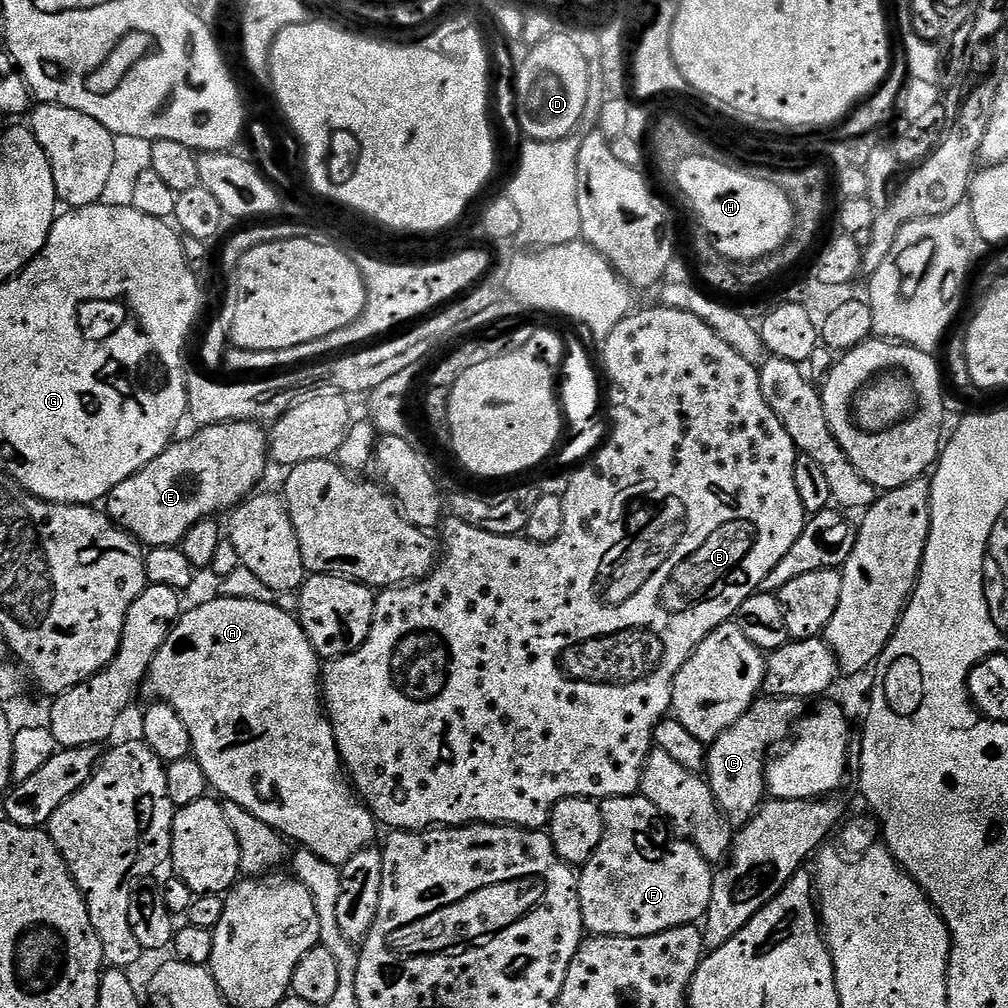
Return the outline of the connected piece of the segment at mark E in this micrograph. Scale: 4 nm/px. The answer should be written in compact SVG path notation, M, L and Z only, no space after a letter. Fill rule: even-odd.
M238 420L231 424L210 424L196 430L193 436L179 440L169 444L154 462L126 478L126 482L118 485L106 498L106 512L112 523L119 524L148 548L179 545L198 522L220 514L216 512L227 513L248 500L254 492L252 487L265 479L265 469L270 463L268 432L260 429L256 422Z

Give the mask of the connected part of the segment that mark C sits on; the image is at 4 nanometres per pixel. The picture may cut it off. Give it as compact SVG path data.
M765 695L755 700L734 726L718 734L718 738L707 745L706 779L729 824L747 824L765 803L766 773L770 763L768 751L775 744L783 745L793 735L794 726L799 725L805 712L805 701Z

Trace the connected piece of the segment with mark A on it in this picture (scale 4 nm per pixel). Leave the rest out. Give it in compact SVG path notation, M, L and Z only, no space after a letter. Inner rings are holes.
M208 600L205 604L190 609L189 612L187 609L174 626L174 630L170 630L170 638L162 642L162 650L154 654L154 662L148 671L146 688L156 695L153 697L157 701L170 705L178 714L178 718L186 722L186 730L190 730L192 739L192 756L202 766L202 770L206 770L209 785L215 791L217 788L224 800L242 806L247 812L254 814L254 818L275 828L281 836L289 841L297 840L295 843L299 847L308 848L314 854L318 854L318 858L337 866L342 866L350 858L354 858L354 854L358 854L375 841L372 839L376 836L378 821L368 809L368 805L358 798L353 785L346 779L346 769L340 759L332 723L328 720L327 711L322 703L321 657L317 656L310 646L299 619L293 613L282 611L275 603L263 604L260 600Z

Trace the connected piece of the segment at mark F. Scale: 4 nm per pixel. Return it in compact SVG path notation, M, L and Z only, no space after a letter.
M642 794L615 796L600 804L604 837L578 872L584 927L594 936L653 936L671 928L703 921L710 906L713 865L687 839L674 834L658 806Z

